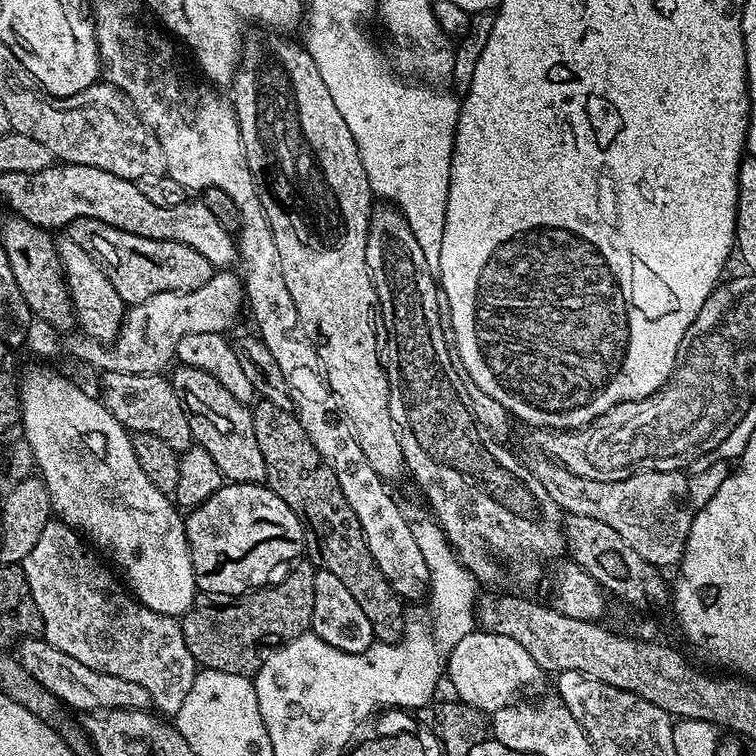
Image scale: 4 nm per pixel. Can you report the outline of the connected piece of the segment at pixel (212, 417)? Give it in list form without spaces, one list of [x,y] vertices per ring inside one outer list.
[[[189,364],[171,369],[170,383],[174,394],[188,414],[192,439],[214,458],[214,466],[224,475],[225,481],[234,484],[258,484],[267,481],[266,462],[262,450],[258,450],[258,438],[254,434],[252,408],[245,401],[234,398],[226,386],[212,374],[198,370]]]

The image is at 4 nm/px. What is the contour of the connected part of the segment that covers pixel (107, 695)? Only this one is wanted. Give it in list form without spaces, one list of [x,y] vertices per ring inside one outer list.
[[[29,638],[19,641],[18,659],[20,665],[26,669],[32,677],[36,679],[42,686],[46,686],[46,690],[50,690],[50,694],[54,694],[61,705],[77,708],[80,714],[96,714],[104,710],[114,708],[134,708],[144,710],[149,707],[150,701],[146,690],[142,690],[142,686],[136,685],[135,682],[126,682],[126,678],[114,678],[110,674],[102,674],[98,670],[90,670],[90,666],[82,666],[82,662],[78,662],[78,658],[70,658],[70,654],[62,654],[62,650],[58,650],[54,646],[50,646],[48,641],[43,638]]]

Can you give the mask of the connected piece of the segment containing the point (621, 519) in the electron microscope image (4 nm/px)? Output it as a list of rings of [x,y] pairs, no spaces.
[[[547,458],[541,461],[534,468],[534,474],[561,510],[573,516],[598,518],[598,522],[606,522],[606,526],[622,534],[630,550],[638,550],[638,554],[642,554],[642,558],[655,568],[667,570],[671,564],[672,567],[679,565],[694,515],[688,476],[683,471],[639,472],[622,482],[594,482],[590,478],[570,474],[570,470]]]

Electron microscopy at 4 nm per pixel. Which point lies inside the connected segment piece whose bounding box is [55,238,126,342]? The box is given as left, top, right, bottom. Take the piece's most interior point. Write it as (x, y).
(98, 308)

